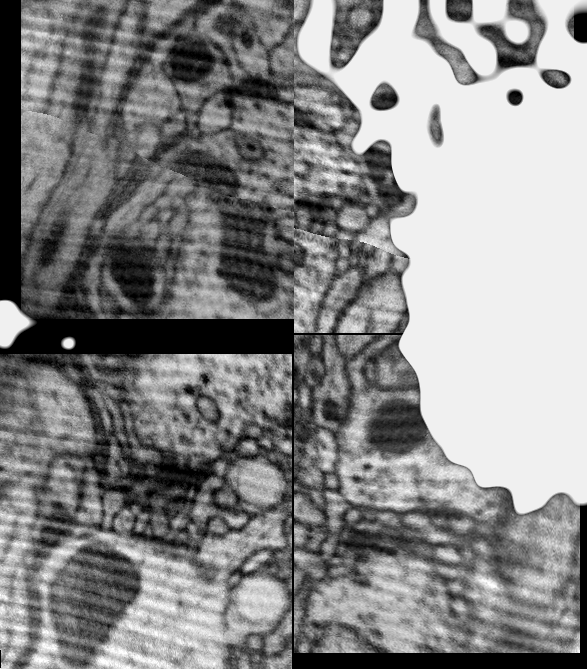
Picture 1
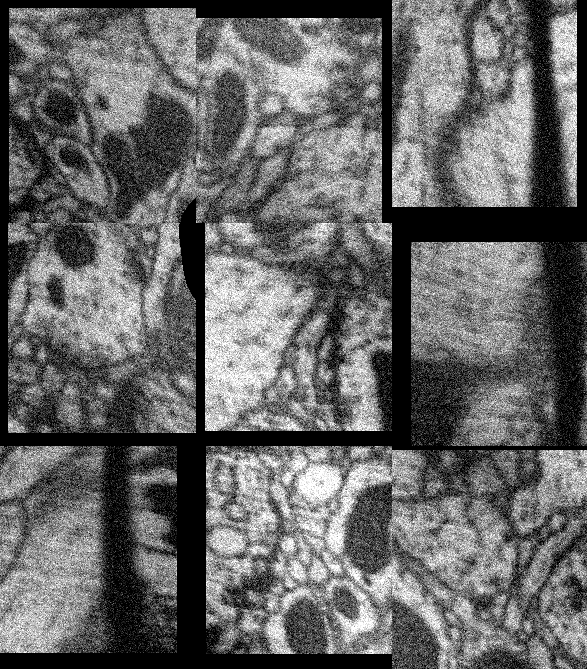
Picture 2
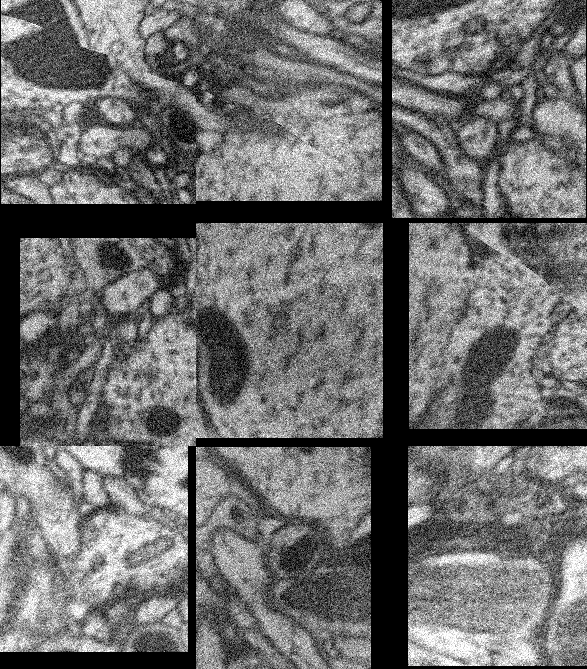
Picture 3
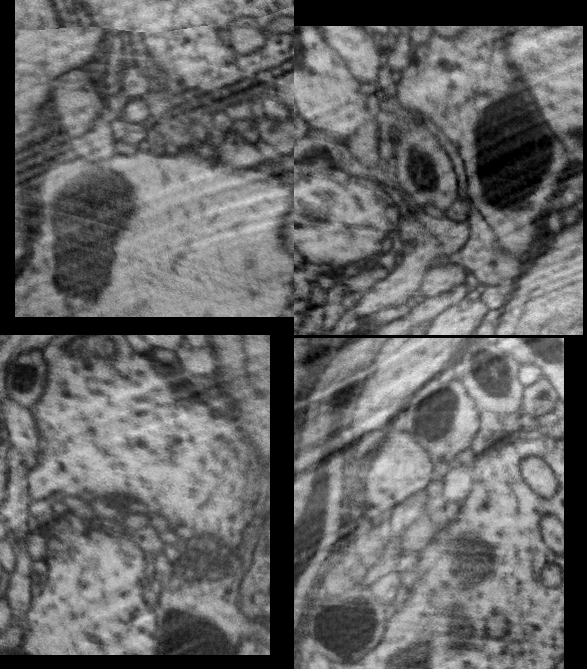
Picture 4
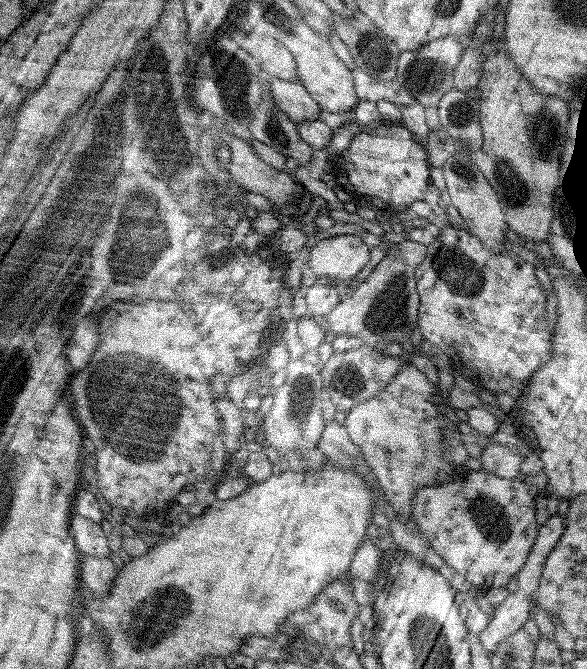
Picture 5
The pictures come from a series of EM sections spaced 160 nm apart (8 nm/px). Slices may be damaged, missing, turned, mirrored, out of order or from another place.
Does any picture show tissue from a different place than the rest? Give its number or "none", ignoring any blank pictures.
3

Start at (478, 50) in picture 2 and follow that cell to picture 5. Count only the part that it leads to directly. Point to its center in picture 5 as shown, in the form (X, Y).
(91, 537)

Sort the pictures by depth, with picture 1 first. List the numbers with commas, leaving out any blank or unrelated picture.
1, 4, 2, 5

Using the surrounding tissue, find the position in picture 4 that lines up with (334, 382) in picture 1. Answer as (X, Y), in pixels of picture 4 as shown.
(20, 354)

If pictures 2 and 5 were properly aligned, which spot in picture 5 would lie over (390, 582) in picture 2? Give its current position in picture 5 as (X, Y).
(400, 350)

